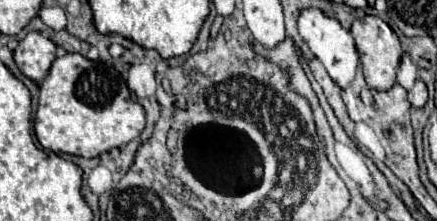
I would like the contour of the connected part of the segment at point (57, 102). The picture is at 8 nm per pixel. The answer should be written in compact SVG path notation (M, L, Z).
M80 53L58 57L40 85L34 133L40 145L54 153L98 157L112 147L136 139L146 123L144 107L130 99L124 77L102 61L90 61Z

